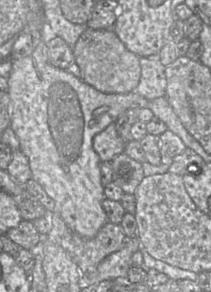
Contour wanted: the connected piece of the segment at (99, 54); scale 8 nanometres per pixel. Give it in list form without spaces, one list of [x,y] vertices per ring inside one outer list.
[[[87,28],[72,47],[74,62],[80,69],[80,79],[103,93],[129,93],[140,79],[139,57],[129,51],[112,29]]]

